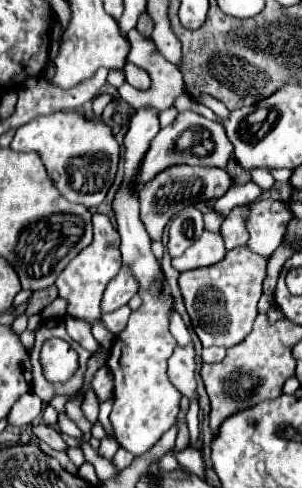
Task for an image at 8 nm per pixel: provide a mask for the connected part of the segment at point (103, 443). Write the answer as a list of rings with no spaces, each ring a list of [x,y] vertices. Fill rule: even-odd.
[[[104,436],[102,440],[100,440],[100,454],[104,456],[104,458],[112,458],[114,454],[116,454],[116,448],[120,448],[120,444],[116,442],[116,438],[114,436]]]

